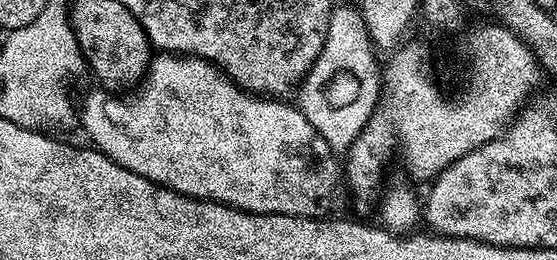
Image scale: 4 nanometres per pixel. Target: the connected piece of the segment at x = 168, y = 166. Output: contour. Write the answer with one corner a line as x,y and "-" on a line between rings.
155,54
151,57
151,64
147,68
147,73
143,75
142,80
137,85
139,93
136,96
127,96
131,94
112,94
107,90
98,90
99,92
91,92
83,100
83,112
81,108
81,124
83,120
83,128
87,131
87,136
92,145
98,148
100,152
104,152
107,157
113,162
117,162
121,166
125,166
125,170
133,170
133,174
149,178
155,184
162,184
164,188
171,188
174,192
179,192
183,196
193,196
197,200
216,200
218,204
228,204
230,208
240,208
243,212
256,212
264,216
265,214
285,214
286,216
309,216
312,218
318,217
320,214
327,214
331,207
335,204
335,199
339,196
339,184
341,188
341,164
337,159
336,153
325,142
325,138
321,138
321,134
309,122
309,118
305,118
305,114
300,112
294,103
284,102
279,98
264,98
256,96
250,92
244,92
239,85
231,81
230,76
227,76
222,70
216,68
214,64
210,64
208,60
200,60
197,56
180,56
178,54

